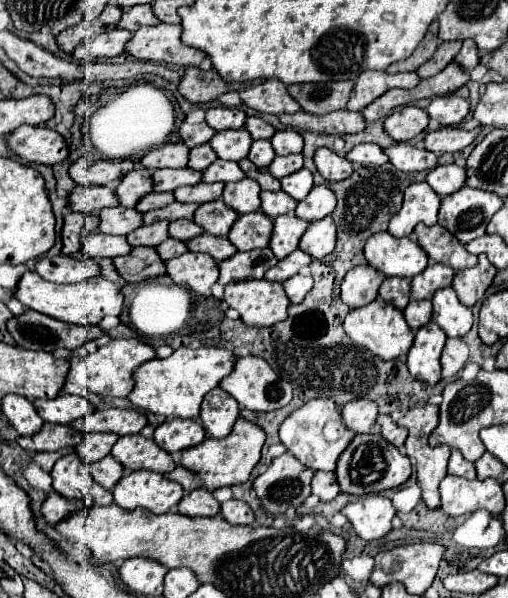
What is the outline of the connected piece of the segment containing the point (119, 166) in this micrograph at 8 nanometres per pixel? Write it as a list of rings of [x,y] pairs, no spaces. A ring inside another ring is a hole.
[[[78,161],[70,165],[68,173],[72,177],[72,181],[78,185],[104,185],[104,187],[114,187],[120,177],[124,177],[124,173],[132,171],[134,163],[132,161],[96,161],[94,165],[90,165],[86,171],[82,171],[78,175]]]

